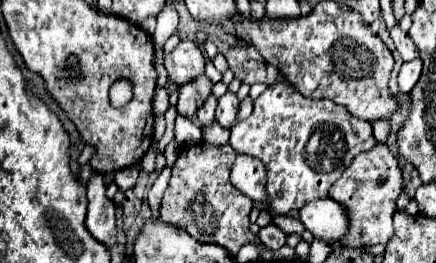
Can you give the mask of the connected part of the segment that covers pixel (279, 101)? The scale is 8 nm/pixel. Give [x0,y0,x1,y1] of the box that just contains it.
[231,83,375,217]

